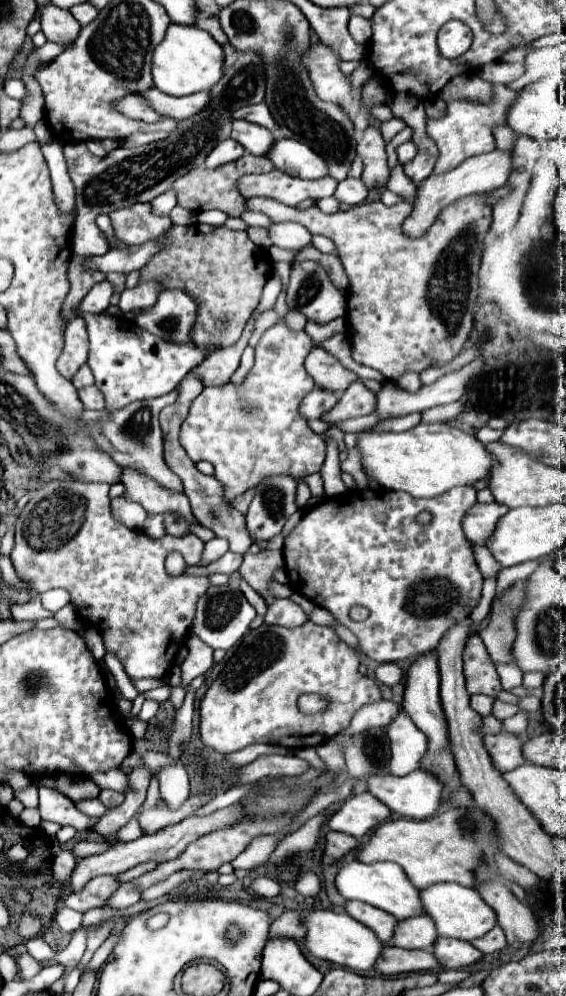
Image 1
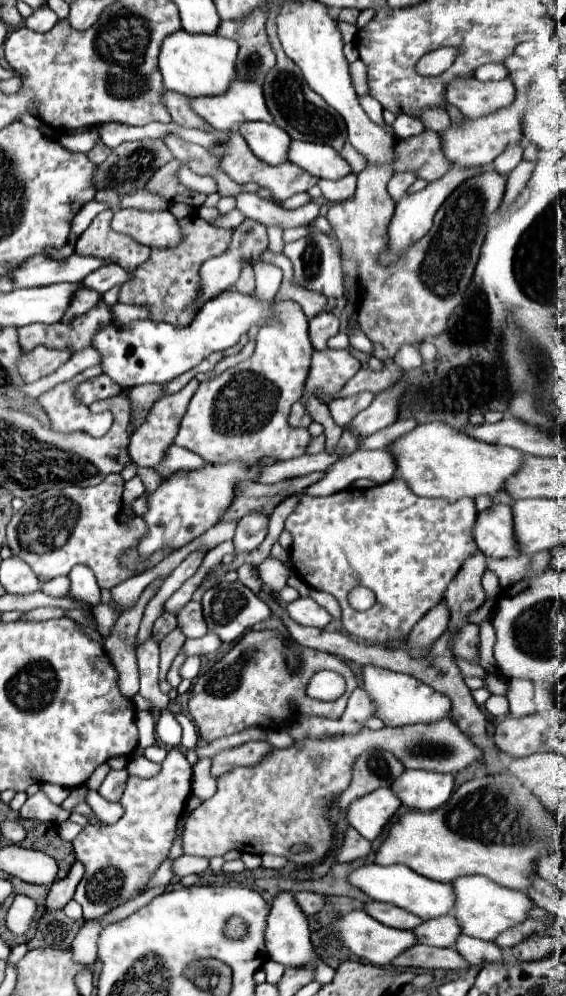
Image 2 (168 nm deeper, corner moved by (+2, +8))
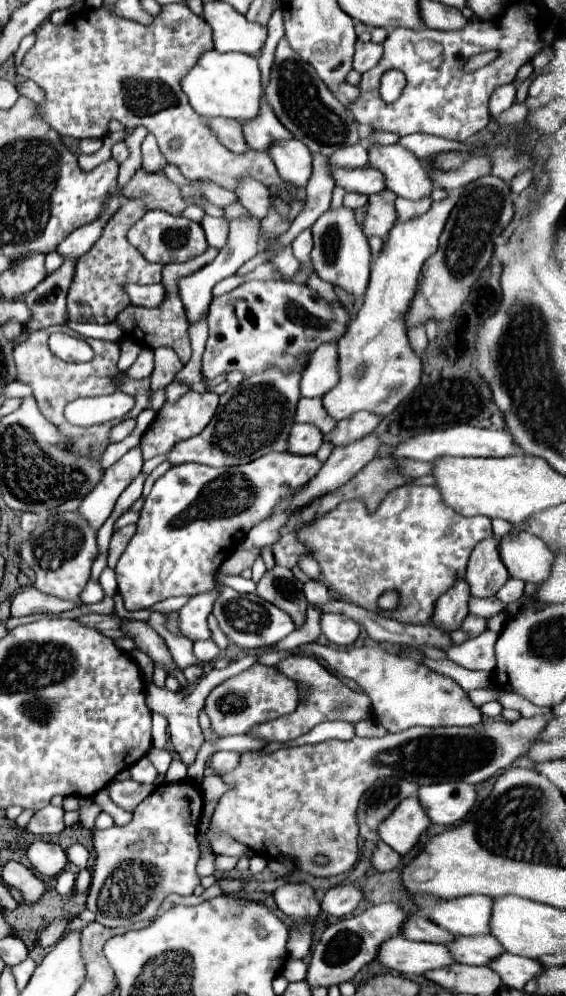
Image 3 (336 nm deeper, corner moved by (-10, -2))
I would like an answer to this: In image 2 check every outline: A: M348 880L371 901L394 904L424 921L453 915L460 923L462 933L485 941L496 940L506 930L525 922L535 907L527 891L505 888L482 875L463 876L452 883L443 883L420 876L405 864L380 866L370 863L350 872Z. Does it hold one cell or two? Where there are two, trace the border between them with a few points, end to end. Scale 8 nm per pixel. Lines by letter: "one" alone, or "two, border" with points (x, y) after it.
A: two, border (451, 883), (455, 894), (453, 914)

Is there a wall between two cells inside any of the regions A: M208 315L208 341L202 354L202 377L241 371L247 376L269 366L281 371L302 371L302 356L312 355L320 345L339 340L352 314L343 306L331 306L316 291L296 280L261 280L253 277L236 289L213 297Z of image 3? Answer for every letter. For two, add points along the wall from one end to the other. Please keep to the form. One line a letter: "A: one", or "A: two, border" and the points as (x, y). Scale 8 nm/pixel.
A: one

